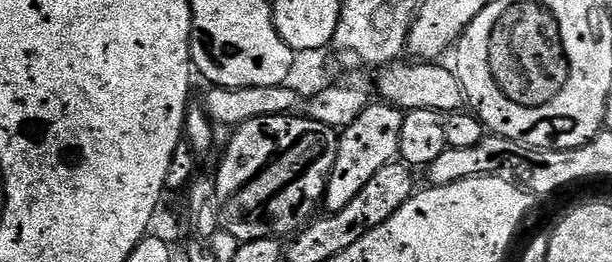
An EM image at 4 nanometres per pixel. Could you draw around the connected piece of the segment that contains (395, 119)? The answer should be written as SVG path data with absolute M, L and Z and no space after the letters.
M385 101L378 102L368 104L357 118L340 132L337 159L330 171L323 202L329 213L345 209L378 169L383 169L398 158L404 112Z

